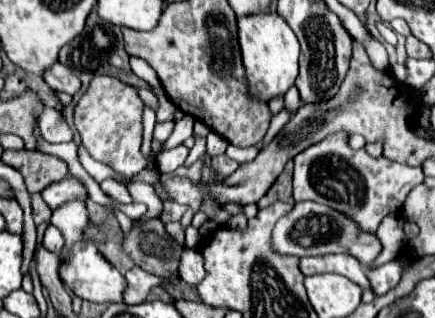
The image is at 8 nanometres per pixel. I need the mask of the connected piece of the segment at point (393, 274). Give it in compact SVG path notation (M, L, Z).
M397 256L397 258L393 258L391 262L387 262L387 264L379 266L379 268L367 270L367 278L369 278L369 282L371 282L373 292L375 292L377 296L381 296L381 294L389 292L391 288L395 288L397 282L399 282L399 278L401 278L401 274L403 274L403 268L405 268L405 266L403 266L403 262L401 262L399 256Z

